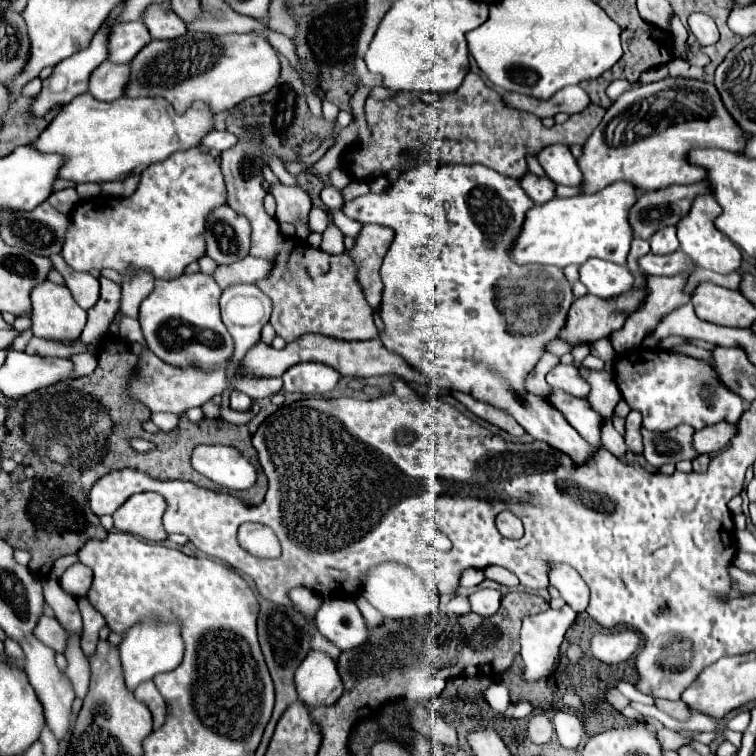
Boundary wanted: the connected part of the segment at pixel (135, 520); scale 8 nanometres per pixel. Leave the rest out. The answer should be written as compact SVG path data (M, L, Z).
M156 492L134 494L114 512L114 528L152 542L162 542L168 538L162 524L164 508L166 500Z

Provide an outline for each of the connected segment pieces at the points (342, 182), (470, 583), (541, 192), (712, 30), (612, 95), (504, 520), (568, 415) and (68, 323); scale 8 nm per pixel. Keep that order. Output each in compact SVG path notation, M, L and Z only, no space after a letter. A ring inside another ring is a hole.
M340 168L332 170L332 172L330 172L330 178L332 178L332 186L338 188L338 190L342 190L344 186L348 186L348 184L352 182L352 178L350 178L344 170L340 170Z
M469 568L466 571L463 571L461 575L460 586L474 587L480 584L484 579L485 576L481 569Z
M526 174L522 180L520 180L522 188L528 192L528 196L536 202L536 204L546 204L548 200L556 198L556 184L552 184L552 180L548 180L546 176L544 178L538 178L534 174Z
M692 14L688 22L690 22L690 30L696 36L696 42L700 46L712 46L712 44L716 44L720 40L718 28L716 28L716 24L712 22L710 16L706 16L706 14Z
M614 80L614 82L608 86L608 90L606 90L606 92L608 92L608 98L610 98L610 100L616 100L616 98L618 98L622 92L626 92L630 86L632 86L632 84L630 84L628 80Z
M502 511L495 520L499 532L506 538L521 538L524 528L521 520L509 511Z
M552 390L552 396L548 396L548 400L564 414L564 418L580 432L580 436L586 442L590 442L592 446L602 446L600 430L602 430L606 418L602 414L598 414L588 404L588 400L576 398L562 390Z
M49 280L32 290L34 334L44 340L78 340L86 324L86 312L64 285Z

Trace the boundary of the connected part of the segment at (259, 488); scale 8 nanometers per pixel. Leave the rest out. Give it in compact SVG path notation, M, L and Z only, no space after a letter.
M262 474L258 478L256 486L252 486L248 490L240 490L240 492L230 492L230 494L242 498L246 504L260 504L264 500L264 496L266 496L266 490L268 490L268 482L266 482L266 476Z

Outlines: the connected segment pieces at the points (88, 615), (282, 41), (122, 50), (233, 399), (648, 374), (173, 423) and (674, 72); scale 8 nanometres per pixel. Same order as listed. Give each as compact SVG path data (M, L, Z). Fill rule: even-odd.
M86 597L78 598L77 603L83 621L82 650L84 650L84 654L88 658L96 650L98 632L106 626L106 622L104 622L104 616L100 616L100 612L96 612L92 608L92 604Z
M268 30L268 38L270 38L270 42L274 44L274 48L276 48L278 52L282 52L282 56L286 56L286 58L290 60L292 66L296 66L296 68L300 66L300 64L298 64L298 56L296 56L294 42L292 42L288 36L278 34L278 32L270 32L270 30Z
M128 22L128 24L118 24L112 30L108 48L110 48L110 58L112 62L130 62L140 48L152 42L152 36L146 28L144 22Z
M232 392L232 394L230 394L230 408L232 408L232 410L244 412L244 410L250 408L250 404L252 404L252 400L250 400L246 394L242 394L242 392Z
M638 348L630 356L614 362L614 380L628 406L642 414L642 426L646 430L666 432L678 424L690 424L700 430L704 426L718 424L720 420L736 422L744 414L744 400L720 384L712 362L686 354L662 348Z
M153 413L151 415L151 420L157 424L157 426L161 429L161 430L173 430L176 428L178 421L179 421L179 416L176 414L172 414L172 413ZM157 414L170 414L170 415L166 415L166 419L164 421L162 421L161 419L158 420L157 419Z
M673 59L667 64L669 76L672 77L685 77L695 80L704 80L704 70L684 62L680 59Z

